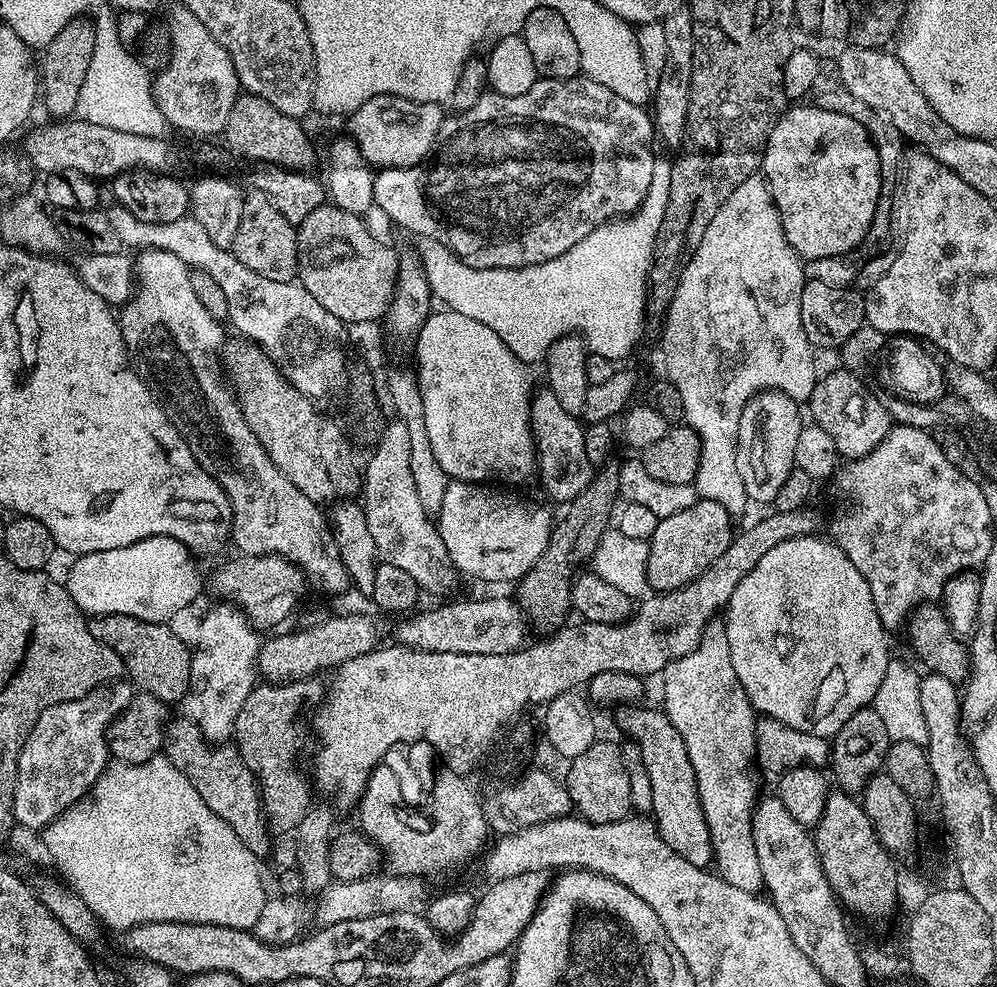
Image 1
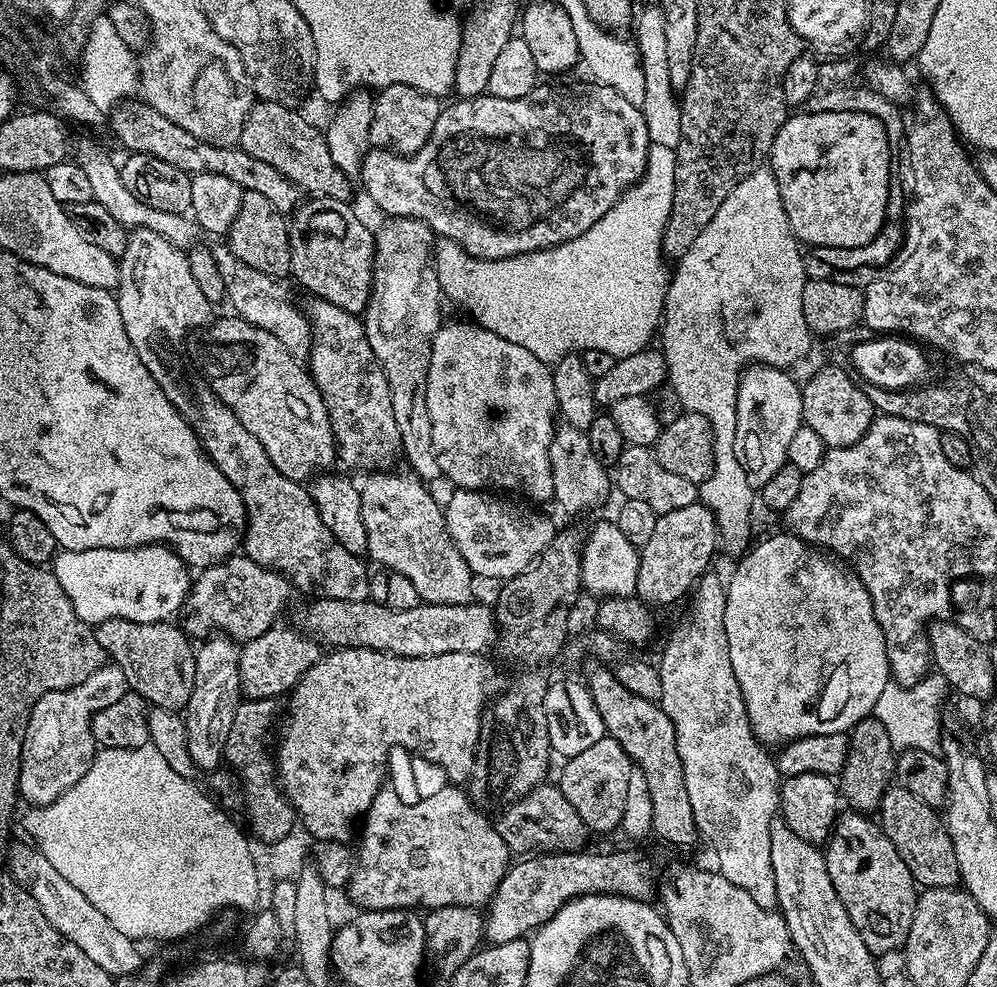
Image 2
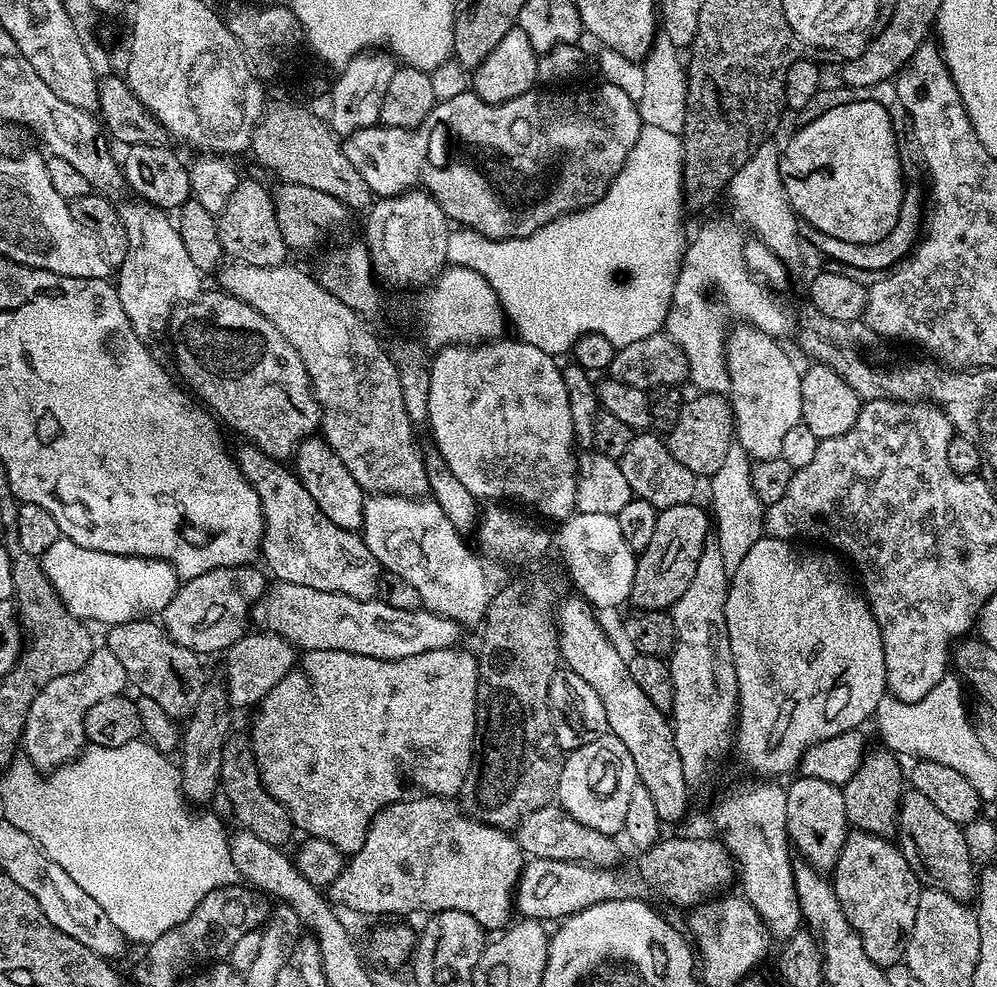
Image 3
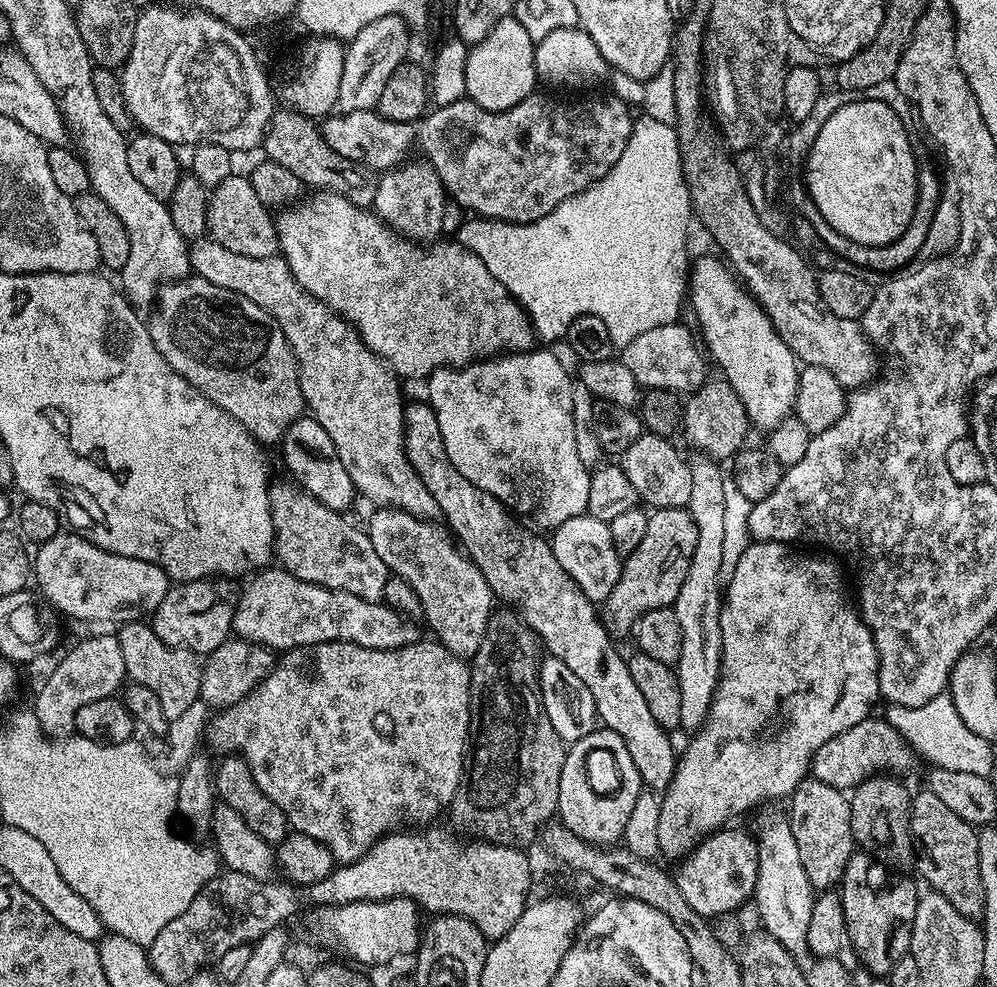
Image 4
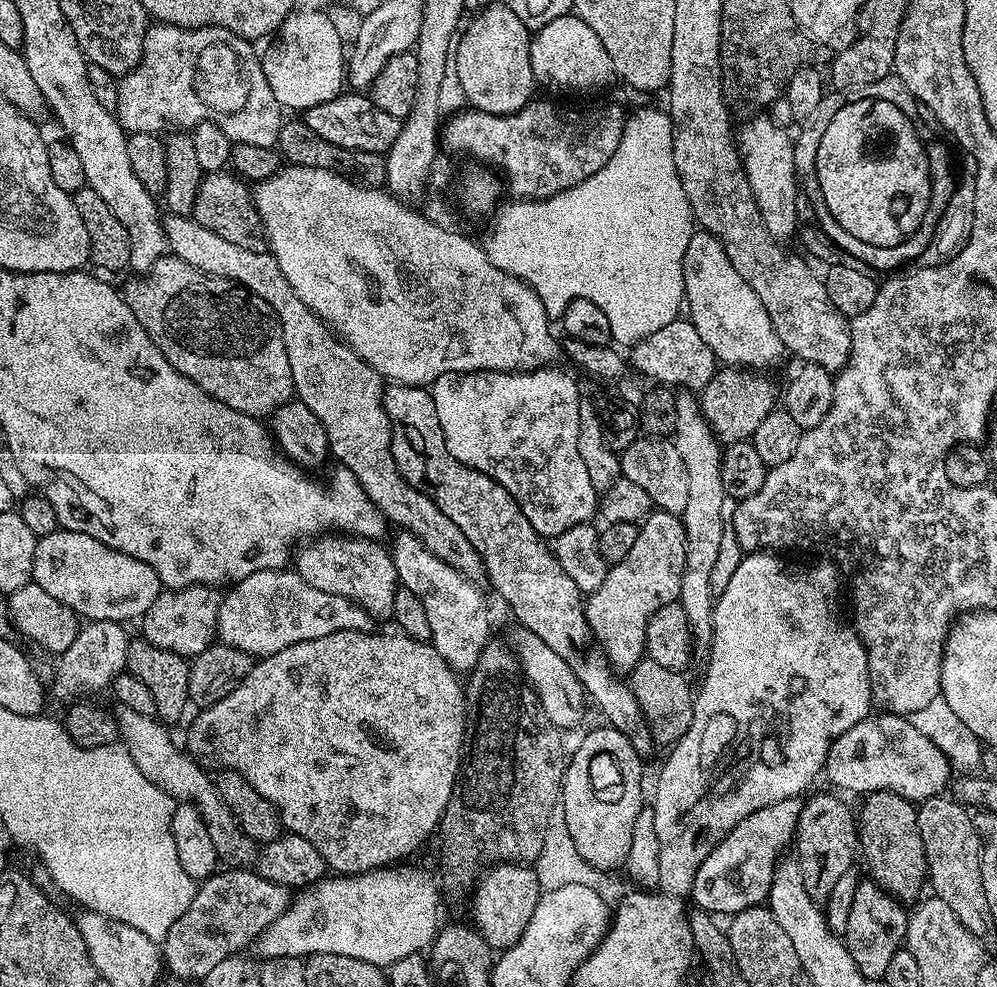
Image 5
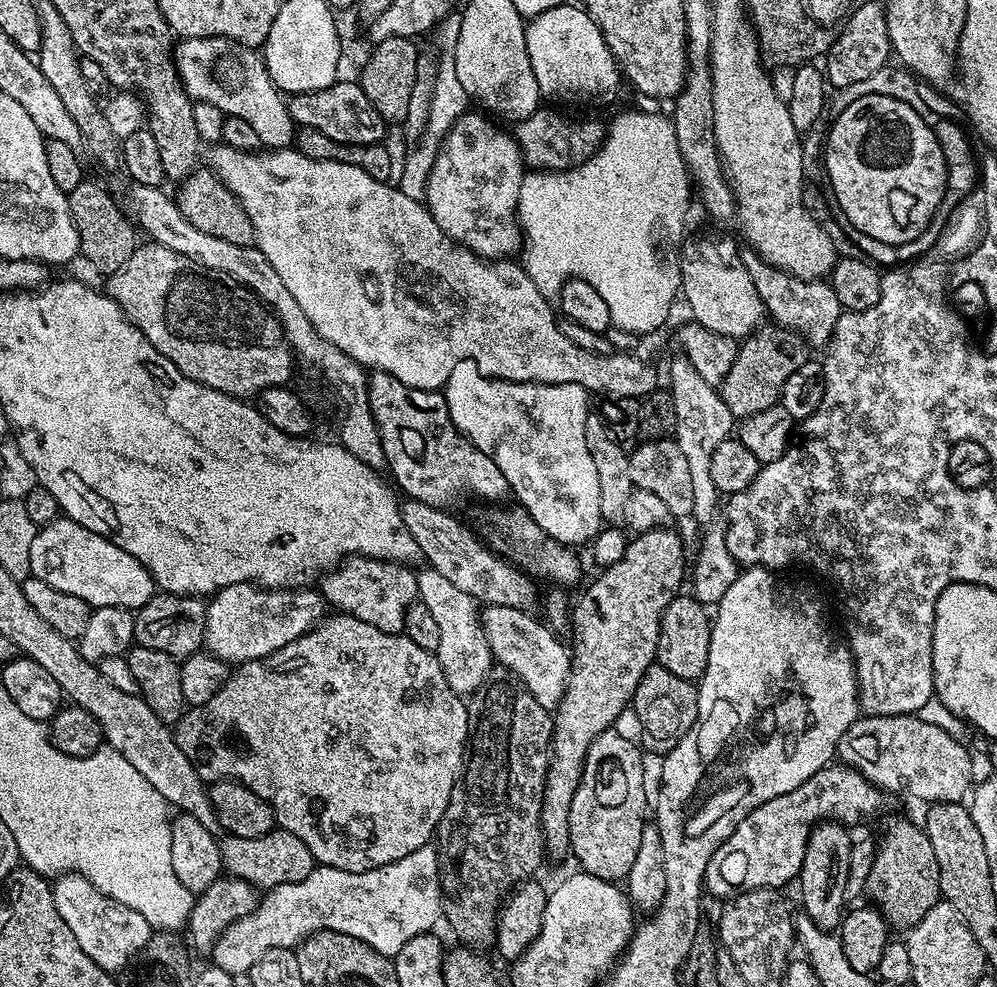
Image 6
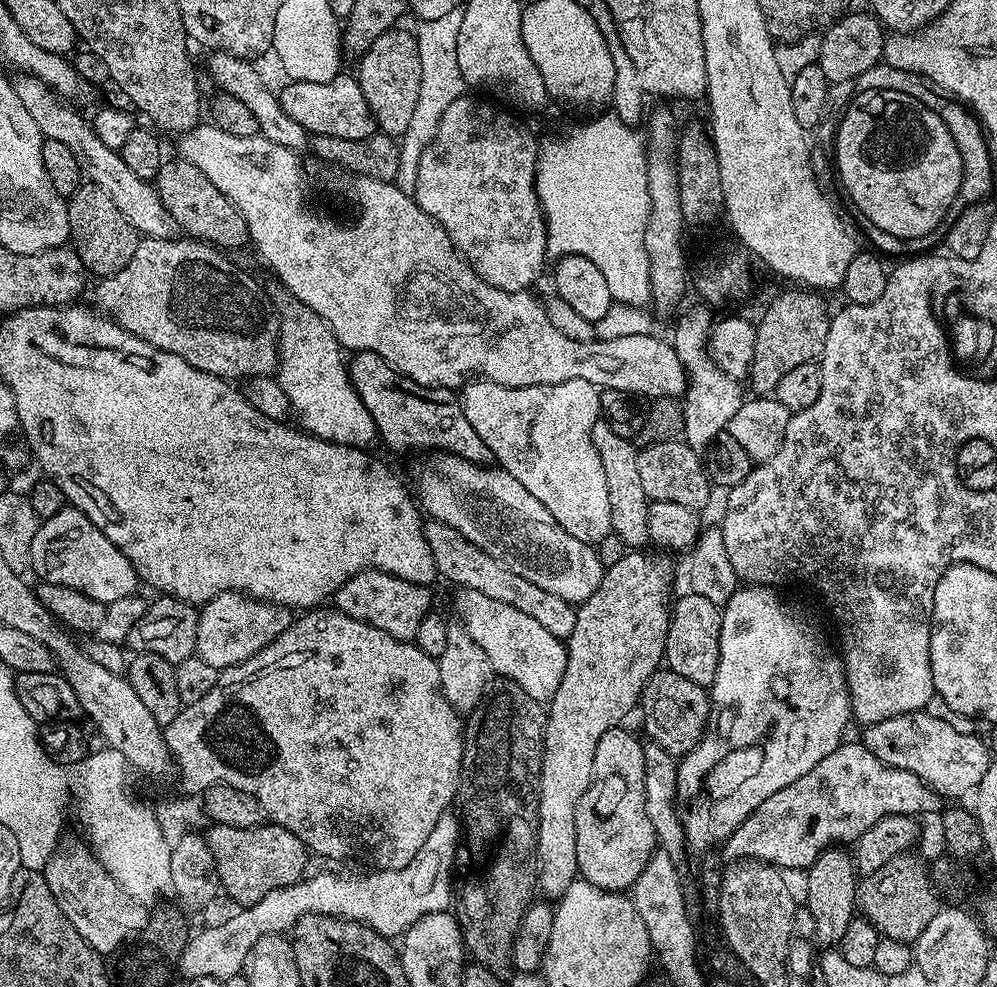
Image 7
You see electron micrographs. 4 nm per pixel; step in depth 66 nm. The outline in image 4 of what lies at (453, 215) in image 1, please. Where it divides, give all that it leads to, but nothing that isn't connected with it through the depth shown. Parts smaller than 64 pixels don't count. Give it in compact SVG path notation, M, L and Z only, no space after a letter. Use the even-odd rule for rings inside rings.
M533 94L505 112L491 112L461 98L450 105L433 107L419 121L420 140L428 151L428 163L444 183L445 193L469 208L469 213L486 220L504 220L507 224L529 224L553 212L566 198L597 184L621 158L630 139L634 115L625 97L607 95L585 104L567 104ZM358 110L329 115L323 121L322 131L331 151L337 152L342 158L363 164L377 174L383 174L405 163L409 155L407 152L416 140L416 127L412 122L398 122L381 116L376 110Z

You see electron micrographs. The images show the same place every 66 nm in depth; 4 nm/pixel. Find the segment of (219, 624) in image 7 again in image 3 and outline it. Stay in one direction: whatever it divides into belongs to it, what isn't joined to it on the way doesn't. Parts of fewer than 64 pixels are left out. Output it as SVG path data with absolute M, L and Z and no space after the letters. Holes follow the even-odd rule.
M276 580L264 590L264 597L252 608L250 620L257 629L286 638L304 652L346 650L379 660L397 660L422 654L426 650L457 647L461 625L439 616L425 607L397 610L377 600L350 598L341 592L314 590L314 586L294 586L294 582Z

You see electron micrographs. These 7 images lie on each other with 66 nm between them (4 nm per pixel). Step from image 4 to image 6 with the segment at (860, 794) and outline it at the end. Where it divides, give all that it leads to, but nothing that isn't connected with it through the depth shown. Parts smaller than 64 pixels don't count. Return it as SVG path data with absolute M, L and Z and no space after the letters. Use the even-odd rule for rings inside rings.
M892 820L888 824L888 833L884 841L876 848L876 857L870 866L870 874L866 885L866 896L893 929L907 930L913 928L923 916L936 904L941 903L940 883L938 882L937 862L934 858L934 846L930 846L930 838L923 827L912 820Z

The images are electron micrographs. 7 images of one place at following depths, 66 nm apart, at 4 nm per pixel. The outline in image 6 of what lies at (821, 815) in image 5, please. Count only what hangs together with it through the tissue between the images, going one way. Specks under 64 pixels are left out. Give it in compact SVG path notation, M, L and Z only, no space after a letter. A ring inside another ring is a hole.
M821 821L809 832L806 854L803 856L803 866L797 879L800 886L800 898L804 908L803 913L824 931L835 931L842 921L848 899L845 894L850 870L850 854L854 843L850 838L849 829L835 821Z

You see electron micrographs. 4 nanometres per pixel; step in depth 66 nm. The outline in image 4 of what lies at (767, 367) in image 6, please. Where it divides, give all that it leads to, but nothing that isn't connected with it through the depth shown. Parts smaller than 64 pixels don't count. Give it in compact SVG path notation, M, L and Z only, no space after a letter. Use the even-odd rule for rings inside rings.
M709 379L697 392L691 393L683 401L683 405L682 436L697 448L697 453L717 462L728 462L745 447L747 440L744 439L747 438L748 432L750 433L748 415L738 394L734 394L727 380Z

